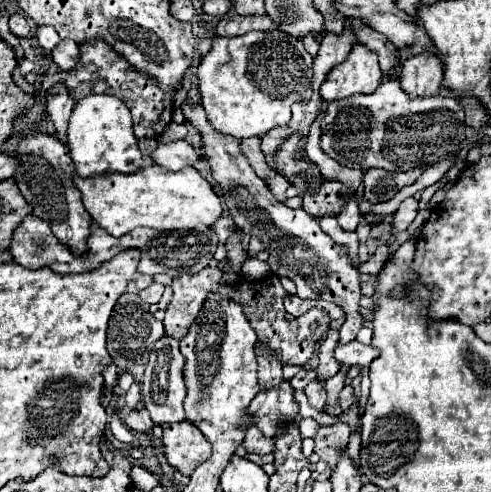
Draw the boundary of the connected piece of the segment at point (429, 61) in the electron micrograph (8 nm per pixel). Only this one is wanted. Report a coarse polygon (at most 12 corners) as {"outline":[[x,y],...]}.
{"outline":[[432,52],[402,62],[412,98],[438,94],[442,62]]}

